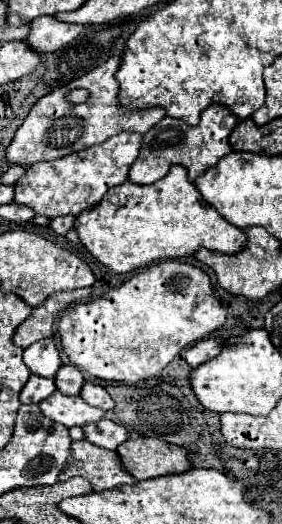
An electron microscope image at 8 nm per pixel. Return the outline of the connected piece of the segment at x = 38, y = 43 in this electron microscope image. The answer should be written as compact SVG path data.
M40 16L32 20L32 30L26 42L38 52L56 52L70 44L82 30L84 26L80 24L60 22L56 16Z

